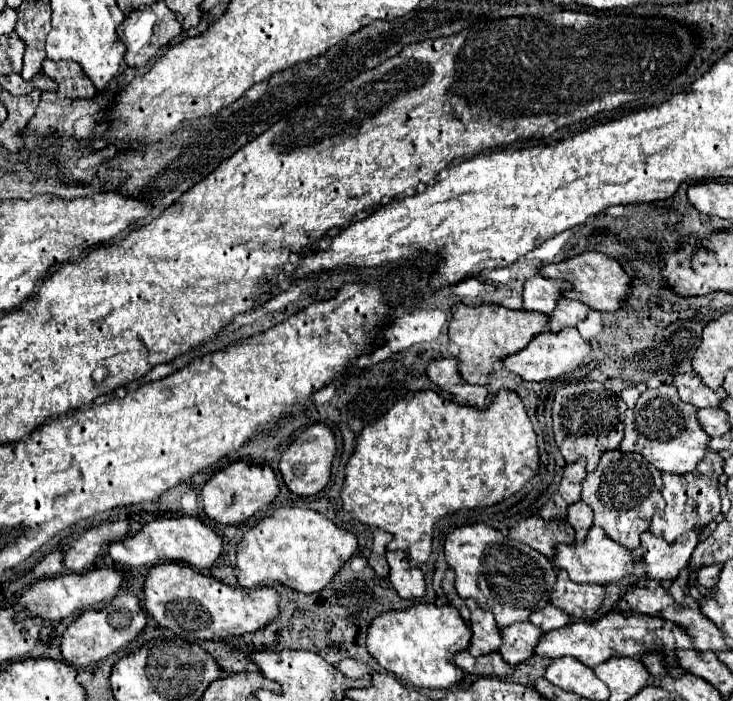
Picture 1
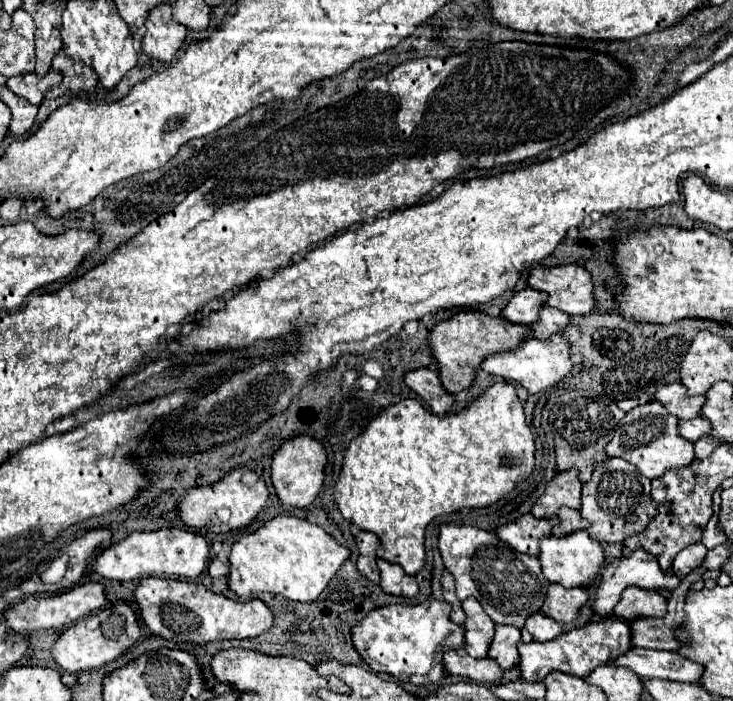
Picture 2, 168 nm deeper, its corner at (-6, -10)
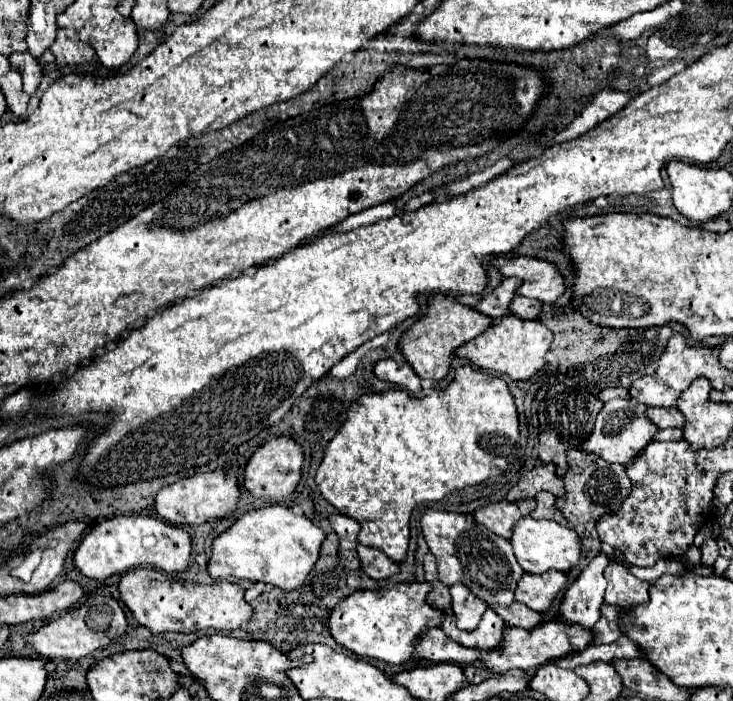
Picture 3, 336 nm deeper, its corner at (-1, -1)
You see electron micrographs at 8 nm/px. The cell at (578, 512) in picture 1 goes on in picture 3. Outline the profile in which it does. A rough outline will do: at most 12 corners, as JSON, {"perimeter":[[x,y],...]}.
{"perimeter":[[540,493],[532,511],[534,519],[562,521],[552,493]]}

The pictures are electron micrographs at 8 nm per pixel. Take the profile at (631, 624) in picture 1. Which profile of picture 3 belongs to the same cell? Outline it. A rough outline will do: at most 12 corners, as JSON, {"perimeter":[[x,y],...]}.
{"perimeter":[[548,621],[506,627],[500,649],[484,653],[494,673],[536,671],[592,645],[580,625]]}

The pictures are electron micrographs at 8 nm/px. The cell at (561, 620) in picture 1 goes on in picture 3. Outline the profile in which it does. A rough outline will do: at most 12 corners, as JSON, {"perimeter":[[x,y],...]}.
{"perimeter":[[518,603],[494,609],[506,625],[532,629],[542,623],[540,613]]}

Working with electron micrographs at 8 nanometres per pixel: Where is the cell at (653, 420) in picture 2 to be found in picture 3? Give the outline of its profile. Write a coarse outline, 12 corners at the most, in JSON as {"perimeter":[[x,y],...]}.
{"perimeter":[[608,401],[582,449],[630,463],[658,427],[638,401]]}

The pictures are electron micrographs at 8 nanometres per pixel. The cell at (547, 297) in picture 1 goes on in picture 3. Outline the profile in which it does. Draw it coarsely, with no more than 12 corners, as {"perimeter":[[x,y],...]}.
{"perimeter":[[504,279],[496,291],[482,299],[482,313],[500,319],[522,279]]}

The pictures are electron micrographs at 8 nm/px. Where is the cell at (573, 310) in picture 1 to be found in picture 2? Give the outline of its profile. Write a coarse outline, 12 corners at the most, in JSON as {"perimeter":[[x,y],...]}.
{"perimeter":[[541,308],[531,326],[533,338],[549,338],[561,332],[569,316],[557,308]]}

